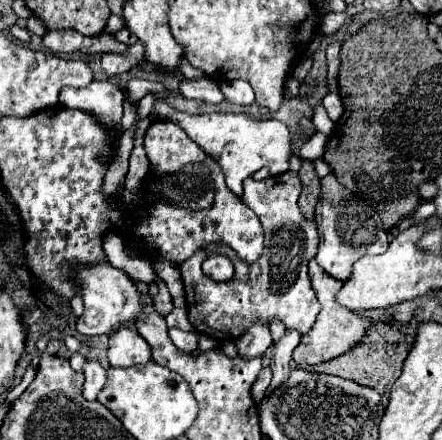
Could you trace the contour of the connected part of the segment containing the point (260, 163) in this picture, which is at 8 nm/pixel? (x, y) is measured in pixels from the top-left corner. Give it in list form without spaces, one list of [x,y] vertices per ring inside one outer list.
[[[155,100],[151,120],[169,120],[185,130],[185,134],[211,158],[217,162],[225,176],[227,188],[241,198],[241,184],[245,178],[253,176],[259,168],[271,168],[271,174],[287,172],[287,160],[291,156],[291,134],[289,128],[279,120],[253,120],[247,114],[203,114],[191,116],[181,110],[171,108],[163,100]]]

